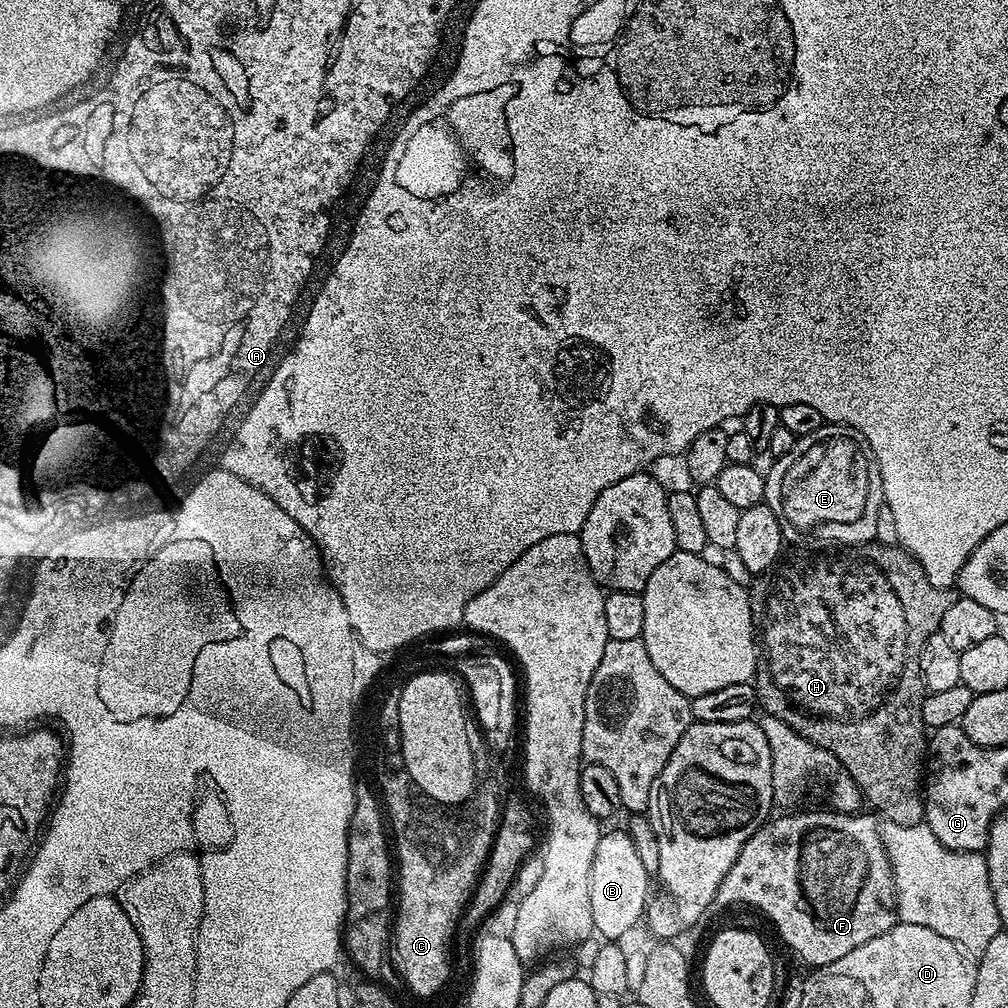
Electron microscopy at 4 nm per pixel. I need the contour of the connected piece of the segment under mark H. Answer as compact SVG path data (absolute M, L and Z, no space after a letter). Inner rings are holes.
M869 542L848 546L838 564L831 564L824 555L816 554L812 556L813 560L792 560L789 564L781 563L753 579L750 585L752 618L758 625L758 663L754 687L759 707L764 708L763 711L767 715L786 722L786 726L802 734L802 738L822 746L822 750L830 750L830 754L838 758L841 768L860 787L861 797L867 803L869 800L877 808L875 809L877 813L884 812L883 819L887 823L914 826L924 820L922 777L926 755L926 729L922 722L922 702L926 689L918 670L918 658L922 654L922 646L926 646L926 638L930 638L940 630L943 615L950 608L954 596L951 591L930 586L930 578L926 578L920 563L906 549L895 543L892 543L893 545L880 543Z

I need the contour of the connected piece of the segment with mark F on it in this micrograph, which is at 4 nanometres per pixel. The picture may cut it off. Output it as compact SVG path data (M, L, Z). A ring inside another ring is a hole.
M827 810L828 812L792 812L789 816L777 815L769 819L756 833L749 838L742 846L734 866L722 878L720 888L716 892L716 900L724 904L749 904L752 908L757 908L770 923L776 927L776 932L788 943L788 948L792 952L797 952L806 963L812 964L813 969L826 966L830 962L838 962L838 958L843 958L845 954L850 954L850 950L858 950L862 942L870 942L870 938L878 938L878 934L886 934L898 922L896 915L896 883L894 874L890 866L890 858L884 849L884 843L880 837L880 824L877 817L864 816L865 814L849 814Z

